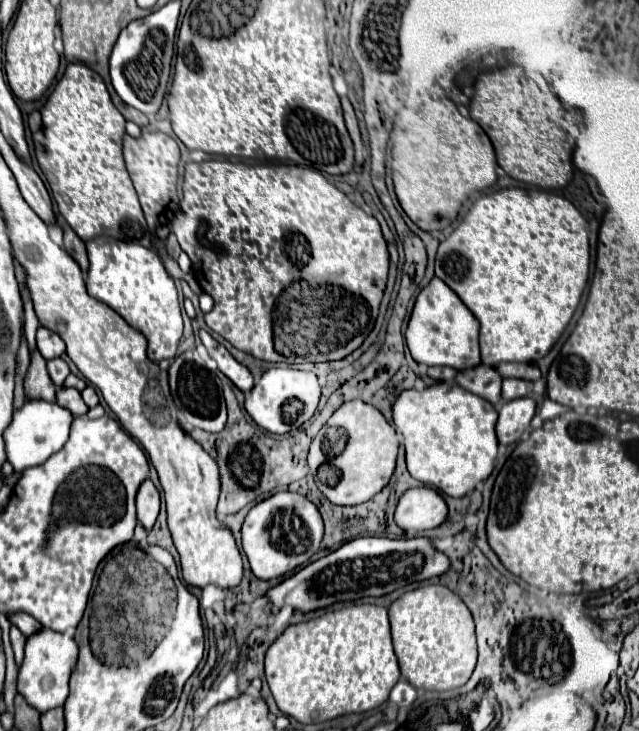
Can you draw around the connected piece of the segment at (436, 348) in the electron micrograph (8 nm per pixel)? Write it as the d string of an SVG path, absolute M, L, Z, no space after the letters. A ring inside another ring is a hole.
M434 277L416 297L408 329L406 343L414 361L424 365L448 365L456 371L480 365L478 349L478 321L458 299L458 295L438 277Z

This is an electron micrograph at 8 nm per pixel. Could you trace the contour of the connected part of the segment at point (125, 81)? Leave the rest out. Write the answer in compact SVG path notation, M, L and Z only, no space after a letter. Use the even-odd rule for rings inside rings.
M170 1L162 9L150 13L148 17L132 21L120 33L112 49L112 55L110 55L112 85L126 105L142 111L144 115L156 115L162 105L166 85L170 79L170 63L174 55L174 35L178 25L178 13L180 13L180 1Z

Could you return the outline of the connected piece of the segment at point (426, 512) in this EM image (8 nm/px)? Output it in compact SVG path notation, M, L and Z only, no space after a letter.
M416 487L400 497L394 517L406 533L420 533L442 525L448 517L448 505L432 487Z

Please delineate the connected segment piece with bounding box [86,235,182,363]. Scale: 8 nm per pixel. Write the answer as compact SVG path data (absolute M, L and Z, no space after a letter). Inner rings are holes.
M106 235L86 241L86 249L89 259L86 279L88 293L94 299L110 305L120 317L124 317L128 323L132 323L132 327L140 329L146 335L148 357L154 363L176 357L176 347L182 337L178 291L156 251Z

